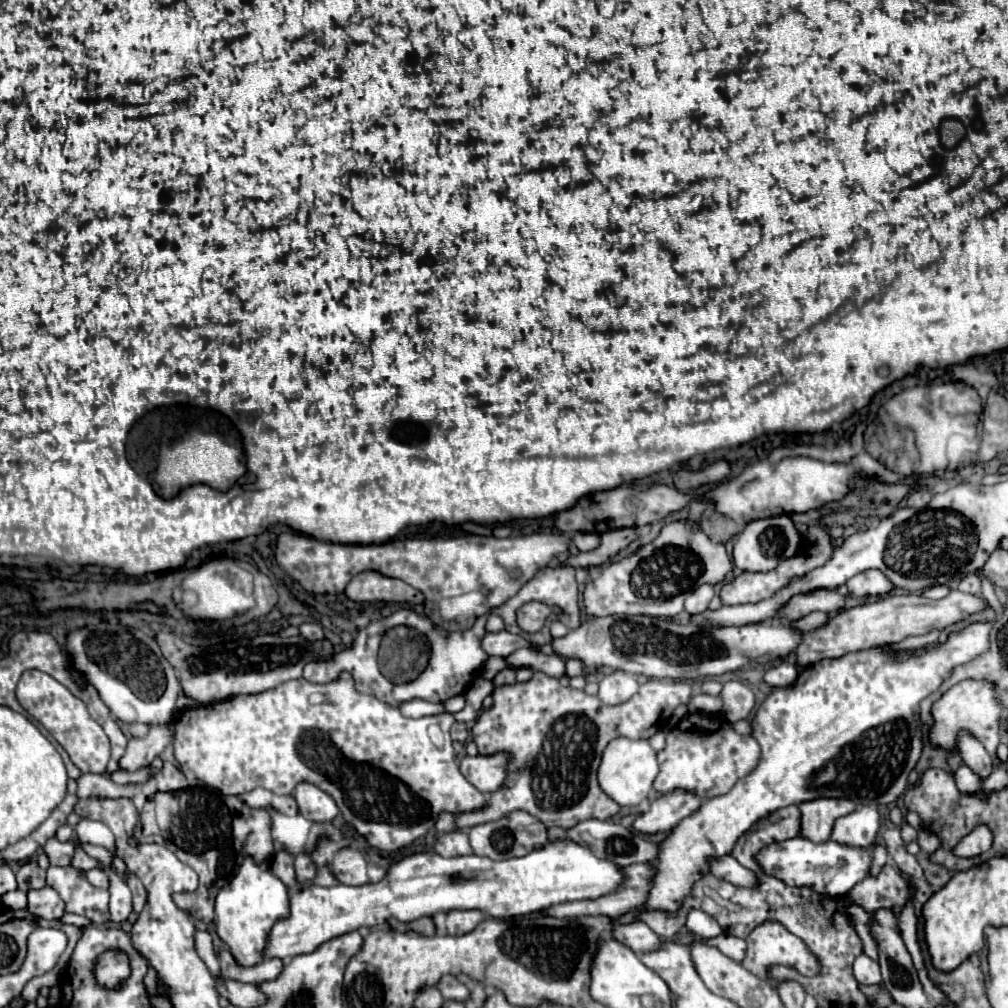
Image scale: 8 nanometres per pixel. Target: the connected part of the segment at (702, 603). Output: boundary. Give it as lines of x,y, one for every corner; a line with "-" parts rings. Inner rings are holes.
702,584
698,590
694,590
688,598
686,598
686,612
690,614
698,614
702,610
708,608
710,600
714,596
714,586
712,584

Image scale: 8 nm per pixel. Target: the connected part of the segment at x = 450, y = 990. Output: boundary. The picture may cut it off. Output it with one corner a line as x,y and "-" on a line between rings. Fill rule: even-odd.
452,974
442,976
440,982
436,984
436,988
438,988
440,994
444,996
444,1000
458,1000
458,1002
464,1002
466,996
470,994
470,990
468,990
464,984
460,984
460,982
456,980
456,976
452,976

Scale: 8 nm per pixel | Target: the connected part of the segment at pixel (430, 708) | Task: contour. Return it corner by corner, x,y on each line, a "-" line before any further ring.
410,700
404,702
400,706
400,712
404,716
410,718
418,718
418,716
436,716
436,714
444,714
444,706
442,704
434,704
434,702
426,702
426,700

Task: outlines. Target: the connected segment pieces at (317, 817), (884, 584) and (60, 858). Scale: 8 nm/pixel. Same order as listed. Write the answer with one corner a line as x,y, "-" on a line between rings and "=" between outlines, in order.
298,784
298,788
294,790
294,798
298,802
300,814
314,822
330,822
338,814
334,798
314,784
=
866,570
848,580
848,592
856,598
874,598
874,596
888,596
894,590
890,578
880,570
=
50,838
44,846
44,852
52,866
68,866
74,856
74,842
60,842
58,838

